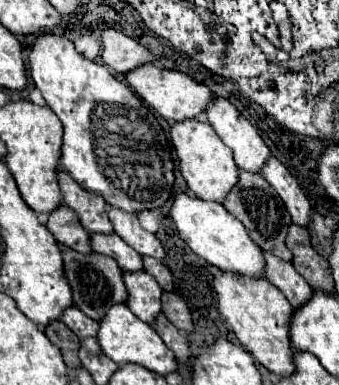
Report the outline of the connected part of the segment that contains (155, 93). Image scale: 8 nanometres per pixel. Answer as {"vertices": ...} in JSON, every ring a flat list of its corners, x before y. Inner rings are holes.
{"vertices":[[146,64,136,70,130,70,130,74,126,74,126,82,154,112,158,112,168,122,178,122,178,120,186,120,186,118,200,118,206,108,206,102,210,100,210,90,204,84,196,82,194,78,190,78,184,72,156,68,154,64]]}

